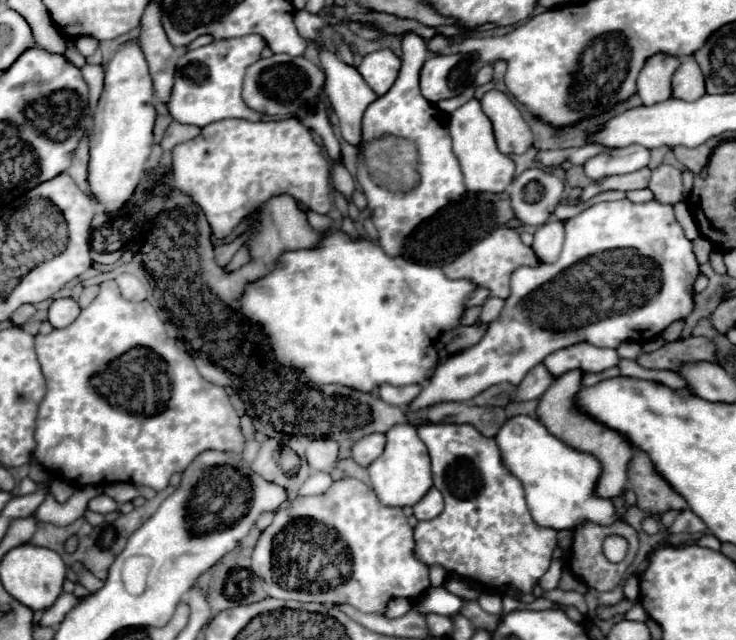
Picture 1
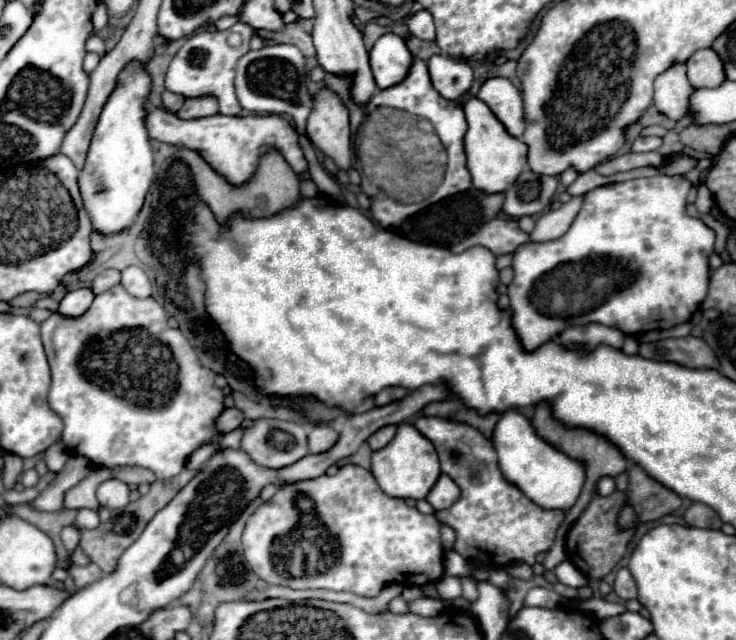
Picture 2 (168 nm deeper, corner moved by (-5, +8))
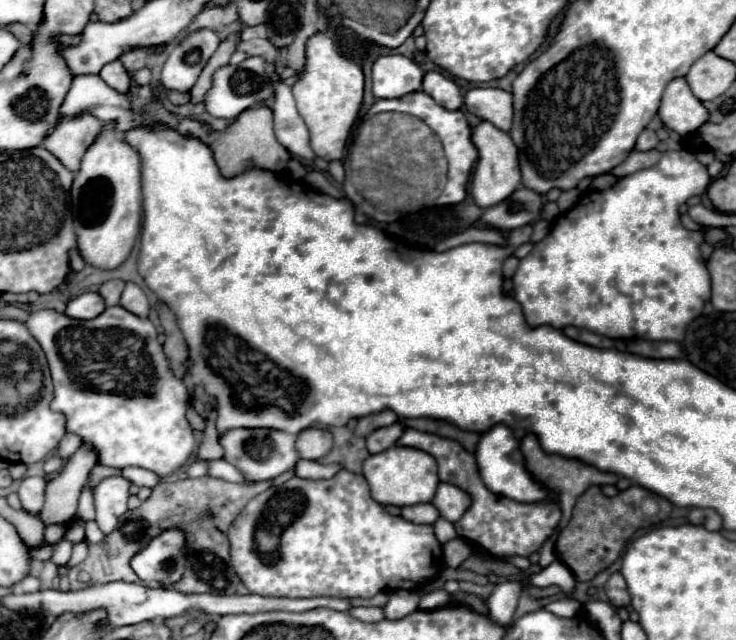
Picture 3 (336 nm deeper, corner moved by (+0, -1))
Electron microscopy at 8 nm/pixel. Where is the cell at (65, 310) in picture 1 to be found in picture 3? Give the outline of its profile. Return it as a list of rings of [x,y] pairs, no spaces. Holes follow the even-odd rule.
[[[87,292],[87,294],[81,294],[81,296],[73,298],[67,304],[65,314],[69,318],[77,318],[77,320],[91,320],[97,314],[101,314],[103,310],[105,310],[103,298],[99,294],[95,294],[95,292]]]

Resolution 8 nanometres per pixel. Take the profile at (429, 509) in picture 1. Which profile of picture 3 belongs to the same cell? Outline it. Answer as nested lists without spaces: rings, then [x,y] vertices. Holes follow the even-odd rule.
[[[441,482],[431,504],[439,510],[441,518],[449,522],[457,522],[461,514],[469,508],[469,496],[463,490],[457,490],[457,486]]]

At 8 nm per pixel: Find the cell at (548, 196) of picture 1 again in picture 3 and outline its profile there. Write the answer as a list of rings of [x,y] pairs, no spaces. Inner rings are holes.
[[[521,186],[505,202],[487,208],[481,222],[501,232],[509,232],[513,228],[533,224],[539,218],[541,208],[543,208],[543,196],[537,194],[535,190]]]

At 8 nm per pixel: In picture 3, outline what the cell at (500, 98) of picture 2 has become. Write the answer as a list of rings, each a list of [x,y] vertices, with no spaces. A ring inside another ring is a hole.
[[[473,88],[465,96],[465,106],[481,120],[493,122],[499,130],[511,130],[513,98],[509,92],[499,88]]]

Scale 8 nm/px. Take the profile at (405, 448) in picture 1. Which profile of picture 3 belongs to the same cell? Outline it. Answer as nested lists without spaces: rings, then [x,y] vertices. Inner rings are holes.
[[[391,446],[381,454],[373,454],[363,462],[363,476],[371,486],[371,496],[381,506],[413,506],[421,502],[431,502],[437,490],[437,462],[423,450],[409,446]]]

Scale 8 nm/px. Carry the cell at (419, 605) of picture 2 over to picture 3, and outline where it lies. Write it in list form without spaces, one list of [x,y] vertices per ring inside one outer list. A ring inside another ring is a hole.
[[[397,590],[397,592],[391,592],[391,598],[383,610],[389,620],[399,620],[415,612],[417,606],[419,606],[419,596],[415,592]]]

